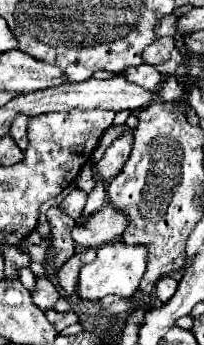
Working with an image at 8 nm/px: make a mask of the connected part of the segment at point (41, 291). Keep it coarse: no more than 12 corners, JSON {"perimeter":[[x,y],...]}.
{"perimeter":[[37,278],[33,300],[51,310],[61,294],[49,278]]}

